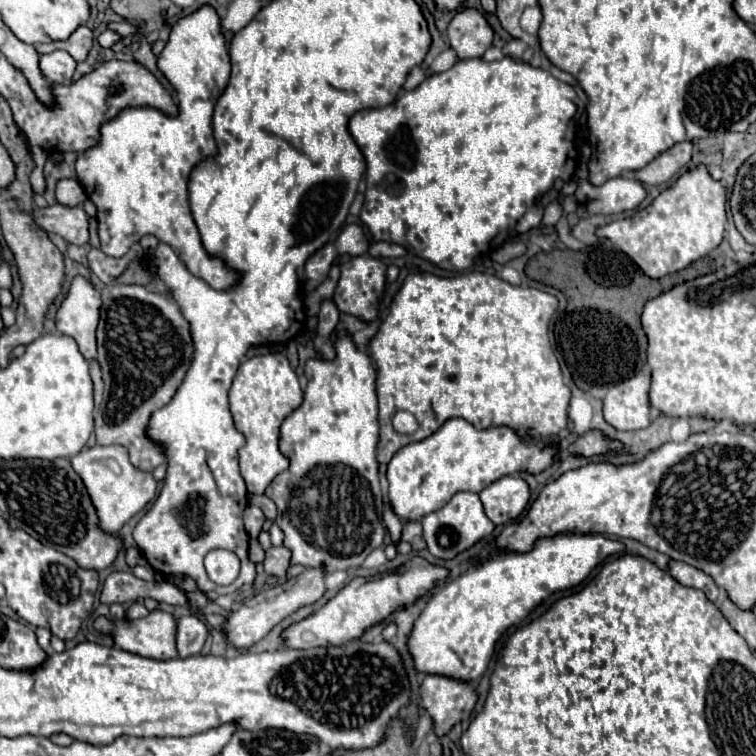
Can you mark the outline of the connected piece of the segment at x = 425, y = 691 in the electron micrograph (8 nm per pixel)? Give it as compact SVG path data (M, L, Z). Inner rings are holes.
M427 675L419 689L421 709L433 719L433 731L443 737L453 725L467 719L475 707L475 683L463 683L449 677Z

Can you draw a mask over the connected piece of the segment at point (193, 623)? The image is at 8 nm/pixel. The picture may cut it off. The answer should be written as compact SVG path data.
M185 615L177 621L177 651L179 657L195 655L203 649L209 635L207 625L197 615Z

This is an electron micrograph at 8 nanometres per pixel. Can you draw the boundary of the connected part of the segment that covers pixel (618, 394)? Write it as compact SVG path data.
M637 373L635 377L613 385L605 395L603 413L607 423L619 431L643 429L651 423L651 405L649 405L651 375Z

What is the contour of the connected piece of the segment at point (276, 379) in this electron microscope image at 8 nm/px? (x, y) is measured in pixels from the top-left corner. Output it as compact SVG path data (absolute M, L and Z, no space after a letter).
M285 353L255 355L239 367L229 389L229 405L237 431L247 439L239 449L239 469L249 493L263 495L273 477L289 467L289 459L279 451L279 427L285 417L301 405L301 401L303 391Z

